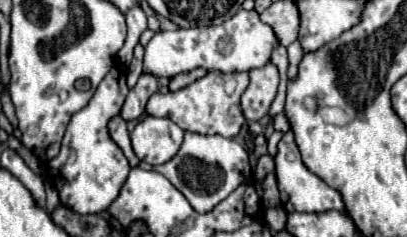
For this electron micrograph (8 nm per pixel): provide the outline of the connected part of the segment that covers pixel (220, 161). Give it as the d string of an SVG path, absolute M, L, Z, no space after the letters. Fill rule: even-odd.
M185 133L185 141L179 149L179 153L163 163L163 165L149 165L145 161L139 163L141 169L153 169L161 175L165 175L173 187L177 187L191 207L199 213L213 211L235 187L241 185L241 181L251 179L251 167L249 167L249 155L247 151L235 141L221 135L199 135L199 133Z

